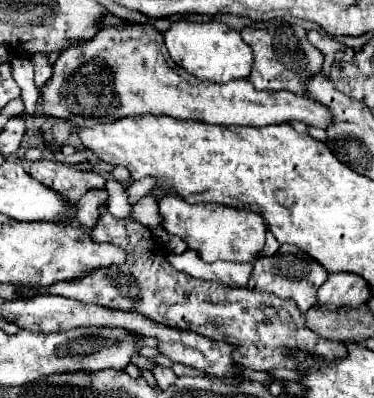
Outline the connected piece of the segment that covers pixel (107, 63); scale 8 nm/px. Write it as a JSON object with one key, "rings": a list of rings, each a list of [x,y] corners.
{"rings":[[[125,24],[125,26],[105,26],[89,44],[81,44],[77,48],[67,48],[61,52],[53,66],[51,84],[41,86],[43,110],[47,116],[69,120],[77,126],[95,126],[103,122],[113,122],[125,116],[143,116],[143,114],[165,114],[177,120],[197,120],[205,124],[237,124],[237,126],[267,126],[279,122],[305,122],[317,128],[323,128],[331,120],[331,112],[327,108],[305,96],[297,96],[293,92],[269,92],[255,90],[249,80],[233,80],[229,84],[205,84],[205,80],[197,80],[189,76],[189,72],[177,68],[169,58],[169,52],[163,44],[163,34],[151,24]]]}

